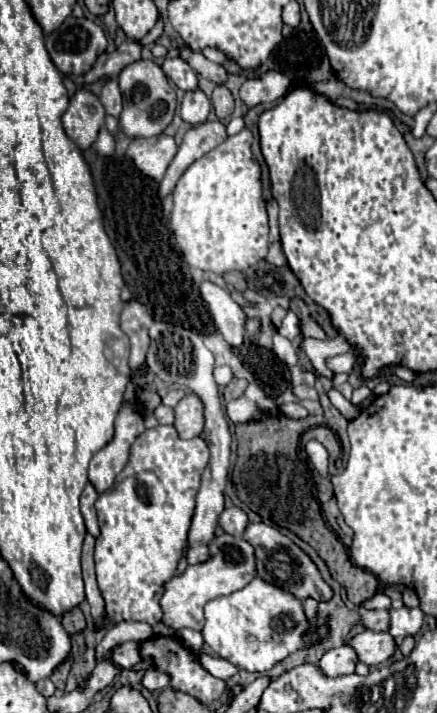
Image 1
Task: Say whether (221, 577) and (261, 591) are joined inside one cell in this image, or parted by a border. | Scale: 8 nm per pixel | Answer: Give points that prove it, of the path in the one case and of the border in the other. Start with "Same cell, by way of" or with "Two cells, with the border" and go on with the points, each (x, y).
Two cells, with the border (201, 631), (205, 626), (204, 608), (210, 600), (242, 590), (254, 578), (258, 577)

